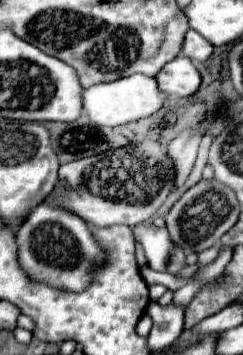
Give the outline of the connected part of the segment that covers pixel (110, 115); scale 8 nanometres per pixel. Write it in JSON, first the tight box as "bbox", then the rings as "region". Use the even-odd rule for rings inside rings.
{"bbox":[83,74,165,126],"region":[[[133,74],[115,82],[95,84],[83,92],[83,110],[97,126],[121,126],[127,122],[149,118],[163,106],[163,102],[165,94],[159,90],[157,80],[143,74]]]}

